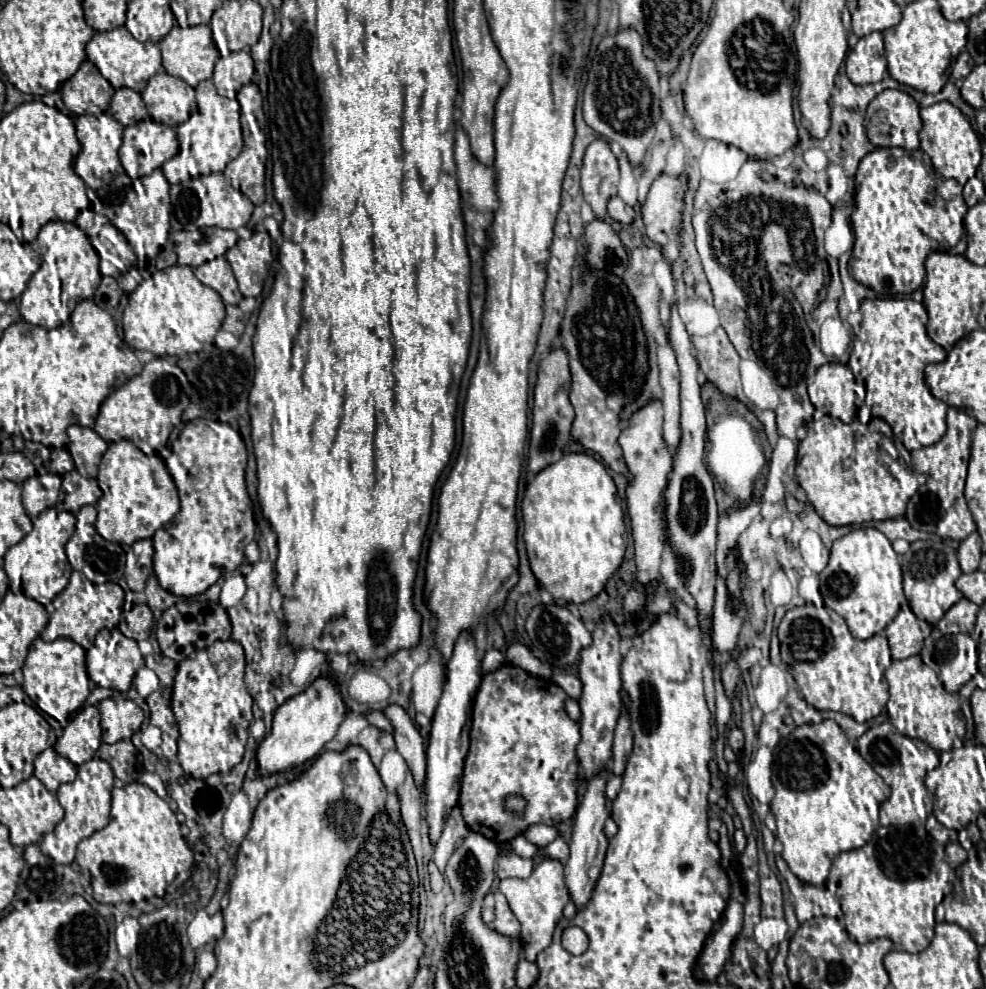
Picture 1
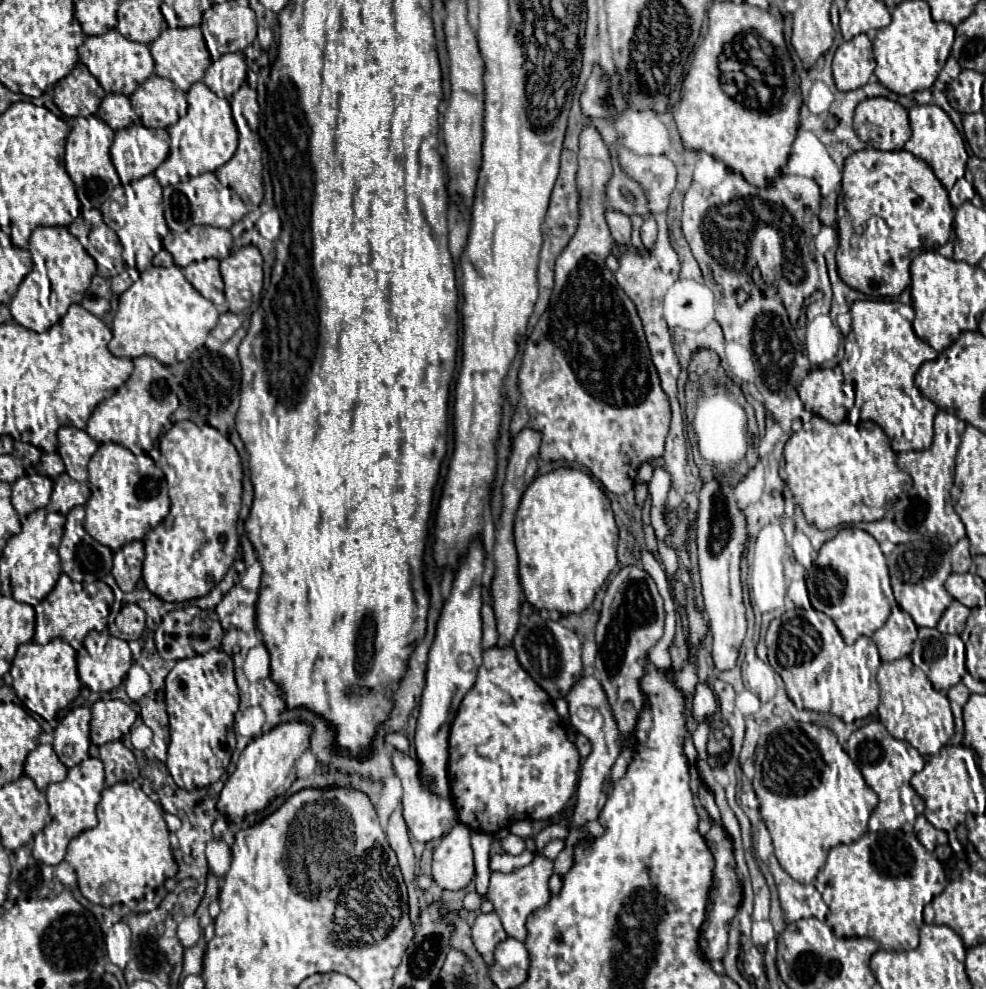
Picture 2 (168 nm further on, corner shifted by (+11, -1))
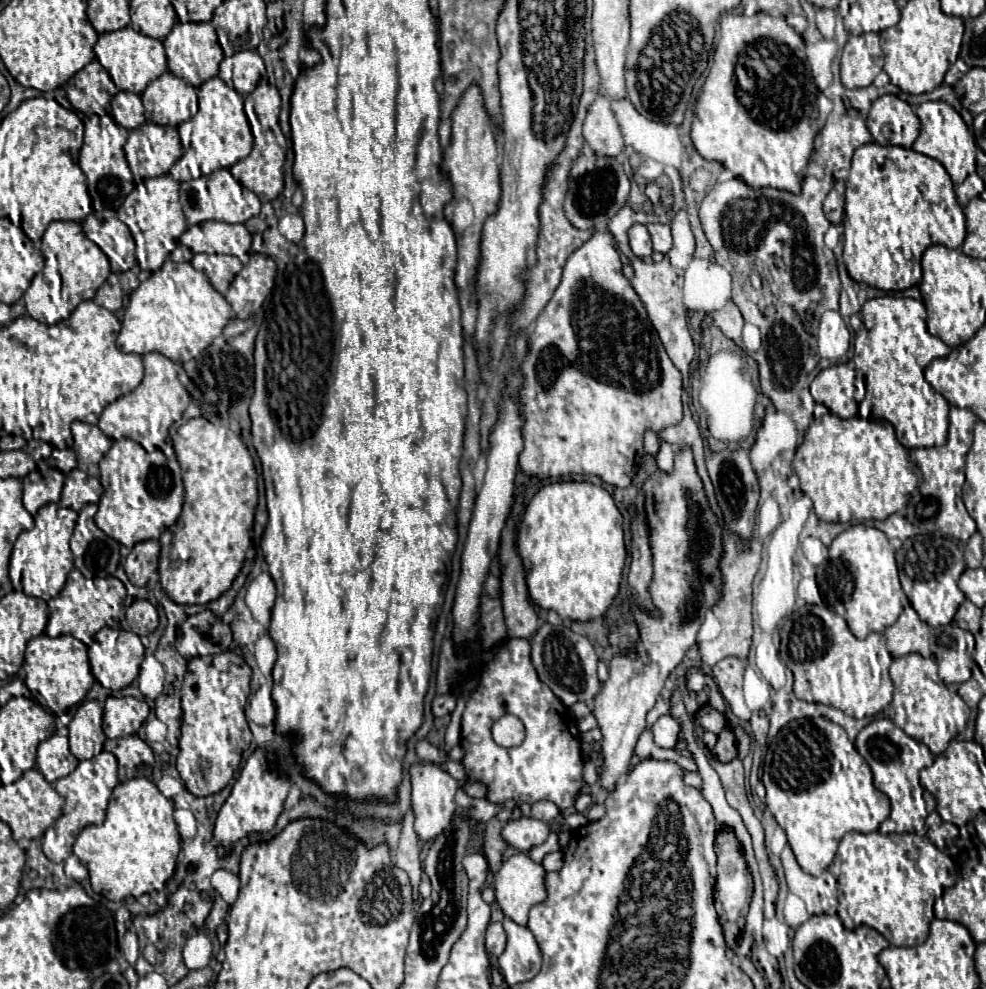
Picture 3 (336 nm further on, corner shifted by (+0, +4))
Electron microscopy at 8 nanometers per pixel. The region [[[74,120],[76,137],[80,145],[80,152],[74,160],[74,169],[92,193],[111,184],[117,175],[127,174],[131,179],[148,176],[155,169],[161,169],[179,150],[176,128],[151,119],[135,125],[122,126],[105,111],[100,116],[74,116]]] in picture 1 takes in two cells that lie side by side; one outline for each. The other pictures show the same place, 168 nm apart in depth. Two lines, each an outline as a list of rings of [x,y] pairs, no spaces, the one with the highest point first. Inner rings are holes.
[[[108,111],[101,113],[100,116],[74,116],[74,120],[76,137],[80,145],[80,152],[74,160],[74,169],[86,183],[88,191],[94,193],[103,186],[111,184],[117,175],[125,174],[119,158],[125,126],[116,121]]]
[[[151,119],[125,126],[119,158],[131,179],[152,174],[178,153],[176,128]]]

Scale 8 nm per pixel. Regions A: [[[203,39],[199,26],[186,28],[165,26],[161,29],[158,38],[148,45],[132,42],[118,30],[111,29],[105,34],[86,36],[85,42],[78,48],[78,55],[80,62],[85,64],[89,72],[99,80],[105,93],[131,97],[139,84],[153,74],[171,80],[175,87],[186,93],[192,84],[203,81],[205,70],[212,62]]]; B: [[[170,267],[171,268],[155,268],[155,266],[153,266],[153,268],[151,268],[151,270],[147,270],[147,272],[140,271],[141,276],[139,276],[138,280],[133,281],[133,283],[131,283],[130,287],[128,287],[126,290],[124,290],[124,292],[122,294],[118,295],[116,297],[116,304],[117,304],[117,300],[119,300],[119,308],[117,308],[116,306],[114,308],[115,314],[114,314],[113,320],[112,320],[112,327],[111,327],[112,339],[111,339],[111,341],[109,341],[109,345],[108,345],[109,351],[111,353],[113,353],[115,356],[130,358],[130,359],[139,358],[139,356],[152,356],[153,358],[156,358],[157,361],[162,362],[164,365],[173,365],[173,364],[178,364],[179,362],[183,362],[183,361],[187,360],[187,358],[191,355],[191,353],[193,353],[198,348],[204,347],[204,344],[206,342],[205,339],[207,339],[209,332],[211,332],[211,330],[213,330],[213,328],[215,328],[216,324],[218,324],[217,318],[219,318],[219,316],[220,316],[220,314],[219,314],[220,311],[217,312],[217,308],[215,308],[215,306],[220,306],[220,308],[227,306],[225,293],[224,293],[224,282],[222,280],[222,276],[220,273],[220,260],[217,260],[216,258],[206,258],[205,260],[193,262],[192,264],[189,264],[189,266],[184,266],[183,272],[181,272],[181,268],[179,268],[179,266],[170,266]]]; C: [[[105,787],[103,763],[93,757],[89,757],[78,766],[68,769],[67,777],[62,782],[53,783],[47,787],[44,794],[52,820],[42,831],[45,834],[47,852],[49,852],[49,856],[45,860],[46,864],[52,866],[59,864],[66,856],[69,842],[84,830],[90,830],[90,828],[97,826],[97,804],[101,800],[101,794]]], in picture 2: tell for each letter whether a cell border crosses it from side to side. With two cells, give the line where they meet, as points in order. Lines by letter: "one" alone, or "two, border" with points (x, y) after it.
A: two, border (148, 45), (148, 50), (153, 60), (154, 73)
B: two, border (183, 272), (184, 277), (215, 305)
C: one

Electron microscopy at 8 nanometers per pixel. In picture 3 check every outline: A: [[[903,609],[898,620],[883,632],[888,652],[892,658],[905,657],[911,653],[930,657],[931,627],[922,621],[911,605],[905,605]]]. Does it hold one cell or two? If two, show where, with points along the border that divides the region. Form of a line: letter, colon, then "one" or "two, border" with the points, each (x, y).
A: one

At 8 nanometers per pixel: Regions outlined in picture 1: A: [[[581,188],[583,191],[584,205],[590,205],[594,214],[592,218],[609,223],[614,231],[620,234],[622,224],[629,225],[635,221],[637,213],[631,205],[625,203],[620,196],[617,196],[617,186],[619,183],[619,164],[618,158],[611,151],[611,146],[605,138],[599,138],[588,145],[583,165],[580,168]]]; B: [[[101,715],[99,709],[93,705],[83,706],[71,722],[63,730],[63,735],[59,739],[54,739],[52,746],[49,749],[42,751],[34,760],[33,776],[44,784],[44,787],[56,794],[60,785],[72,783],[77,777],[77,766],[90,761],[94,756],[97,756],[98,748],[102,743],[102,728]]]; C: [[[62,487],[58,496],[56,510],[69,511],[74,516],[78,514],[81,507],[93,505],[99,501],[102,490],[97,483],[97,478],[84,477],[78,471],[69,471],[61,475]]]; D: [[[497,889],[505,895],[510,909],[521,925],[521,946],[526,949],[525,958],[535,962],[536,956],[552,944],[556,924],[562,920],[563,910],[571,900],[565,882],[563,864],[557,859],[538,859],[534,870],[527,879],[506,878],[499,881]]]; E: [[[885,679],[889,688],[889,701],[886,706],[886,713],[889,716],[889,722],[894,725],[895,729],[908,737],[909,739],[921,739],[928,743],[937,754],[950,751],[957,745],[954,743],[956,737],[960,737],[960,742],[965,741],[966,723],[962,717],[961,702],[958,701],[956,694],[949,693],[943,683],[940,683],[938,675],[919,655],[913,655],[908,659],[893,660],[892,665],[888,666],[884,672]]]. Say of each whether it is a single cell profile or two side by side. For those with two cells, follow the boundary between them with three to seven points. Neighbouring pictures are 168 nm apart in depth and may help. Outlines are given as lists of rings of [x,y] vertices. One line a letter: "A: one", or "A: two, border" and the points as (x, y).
A: two, border (616, 196), (614, 195), (607, 202), (606, 212), (621, 224)
B: two, border (52, 745), (55, 750), (77, 765)
C: one
D: one
E: one

